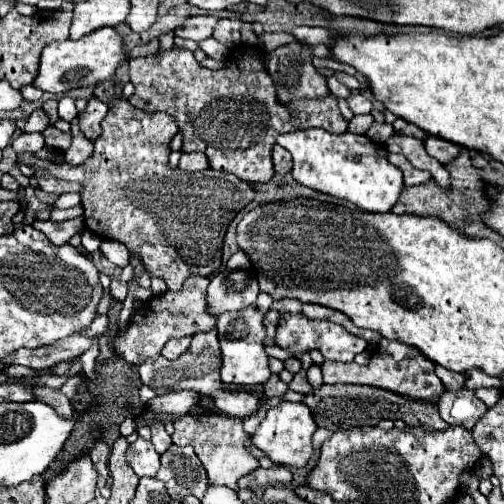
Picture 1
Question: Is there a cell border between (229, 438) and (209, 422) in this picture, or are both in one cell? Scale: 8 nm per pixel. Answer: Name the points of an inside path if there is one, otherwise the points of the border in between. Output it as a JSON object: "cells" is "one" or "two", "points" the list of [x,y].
{"cells":"one","points":[[215,437]]}

